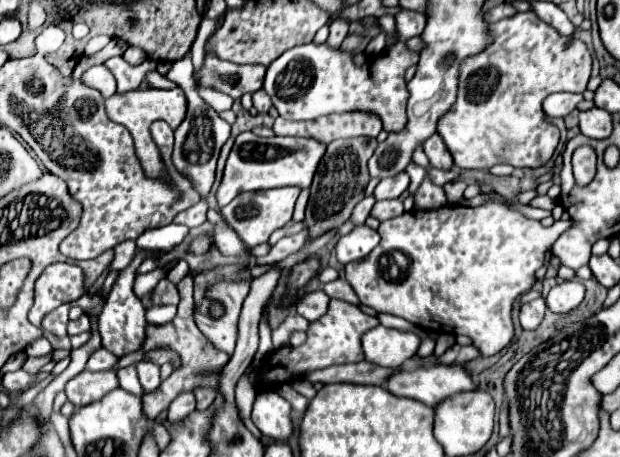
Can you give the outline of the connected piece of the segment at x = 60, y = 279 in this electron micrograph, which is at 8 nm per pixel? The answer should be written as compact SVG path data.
M66 262L50 264L36 280L36 304L32 306L28 320L42 328L42 320L48 312L56 310L60 304L80 298L84 292L84 274L78 266Z

